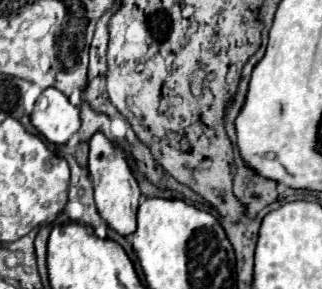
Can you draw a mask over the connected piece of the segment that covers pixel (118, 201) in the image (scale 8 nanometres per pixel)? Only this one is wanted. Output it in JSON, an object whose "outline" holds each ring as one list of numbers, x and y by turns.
{"outline":[[102,132,92,134,88,146,90,146,88,172,90,172,92,184,94,184,94,200,96,200,98,212,104,218,104,222,110,228,114,228,116,232,120,232,124,236,132,234,136,230,136,210,138,210,142,192,126,162,124,150,118,144,114,144,110,138,106,138]]}

